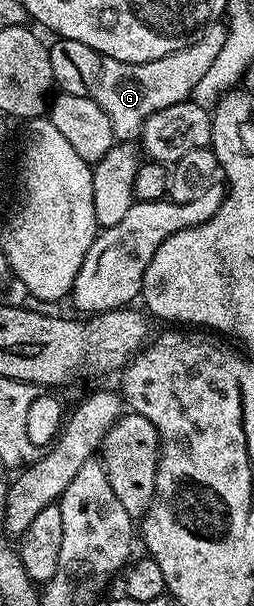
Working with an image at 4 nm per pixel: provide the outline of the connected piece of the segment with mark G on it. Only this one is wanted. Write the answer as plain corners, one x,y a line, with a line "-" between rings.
225,21
213,22
194,44
180,53
161,57
160,60
132,65
112,58
103,59
101,80
95,98
112,122
115,139
122,142
133,139
130,137
141,133
148,117
164,108
187,101
201,77
212,68
213,61
224,48
228,30

